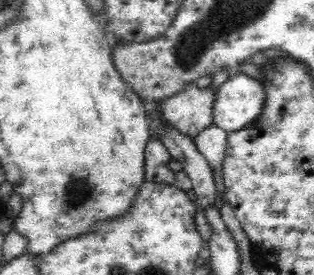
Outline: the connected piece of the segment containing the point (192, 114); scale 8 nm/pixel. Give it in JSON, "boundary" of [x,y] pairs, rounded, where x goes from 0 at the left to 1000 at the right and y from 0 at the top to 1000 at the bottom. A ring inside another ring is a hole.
{"boundary":[[[618,298],[548,353],[506,367],[500,411],[532,447],[611,509],[678,451],[685,342],[672,309],[637,324]]]}

